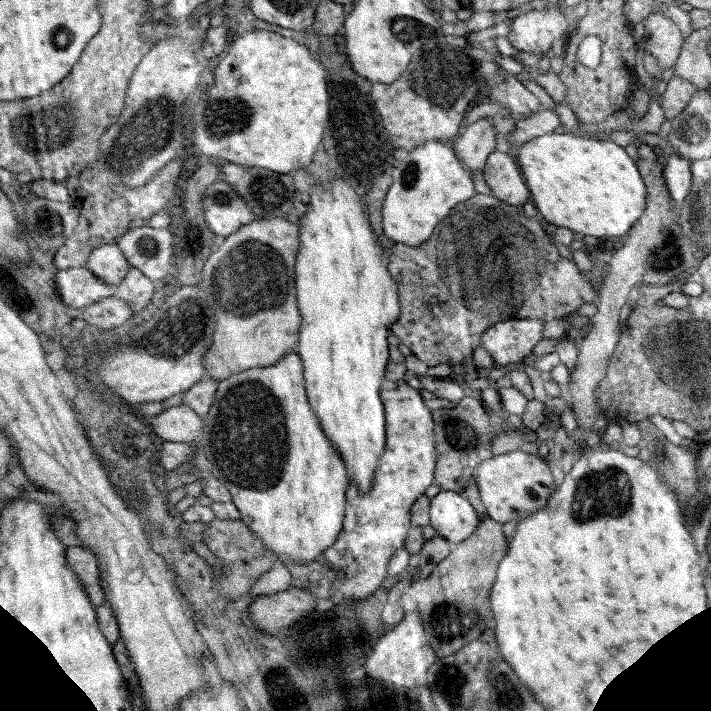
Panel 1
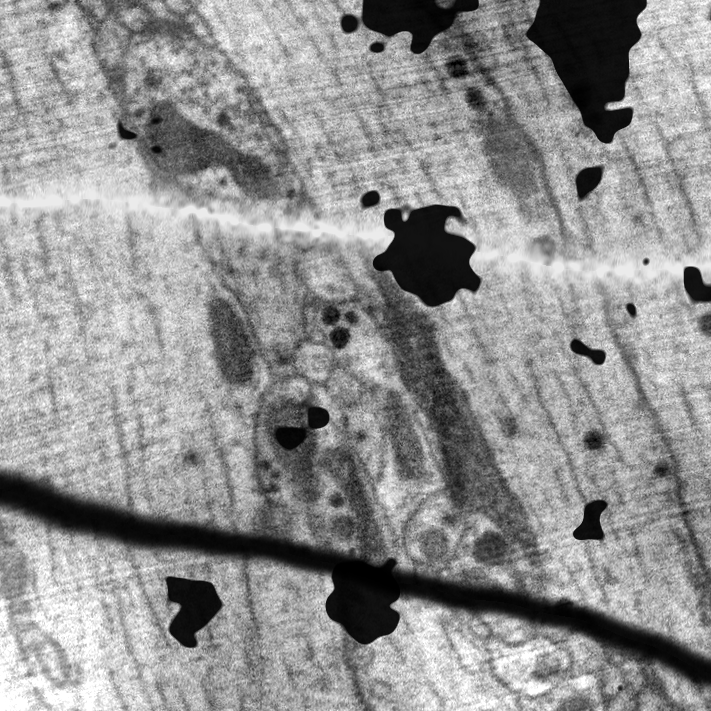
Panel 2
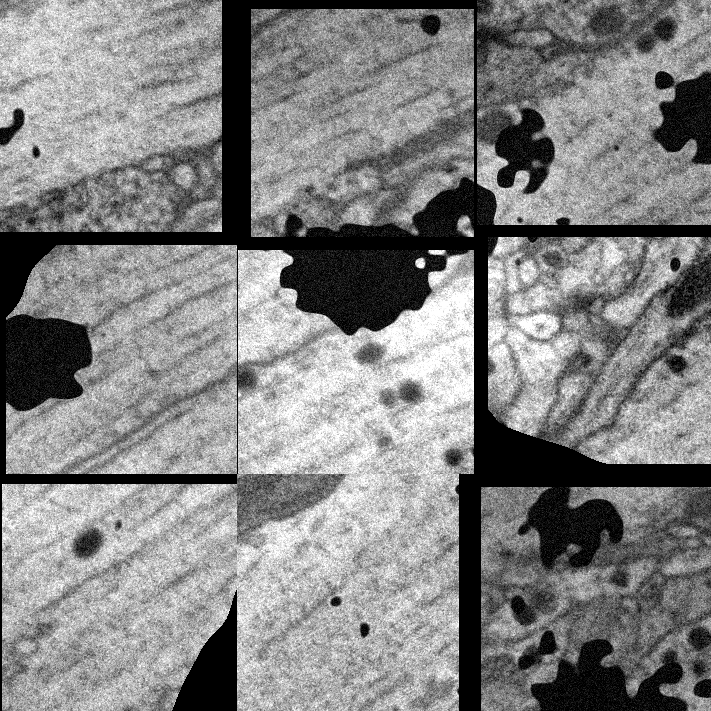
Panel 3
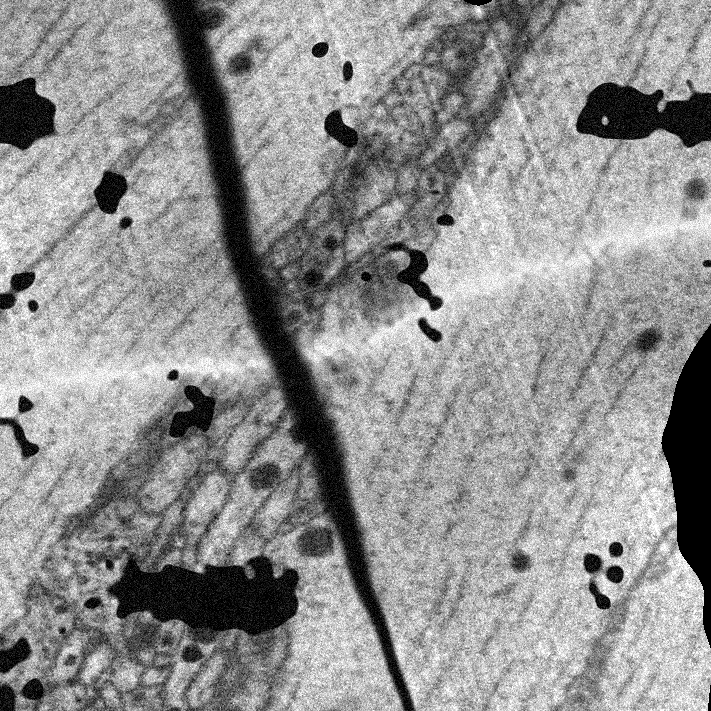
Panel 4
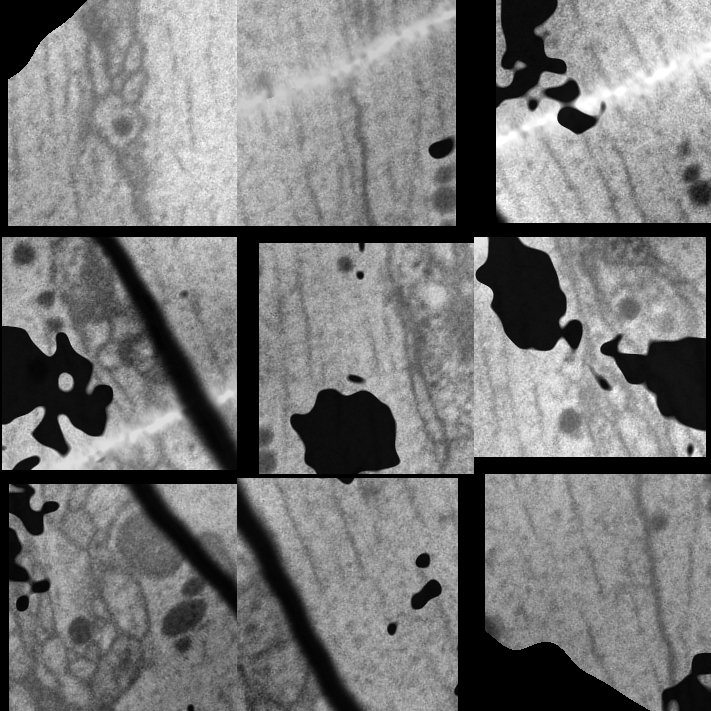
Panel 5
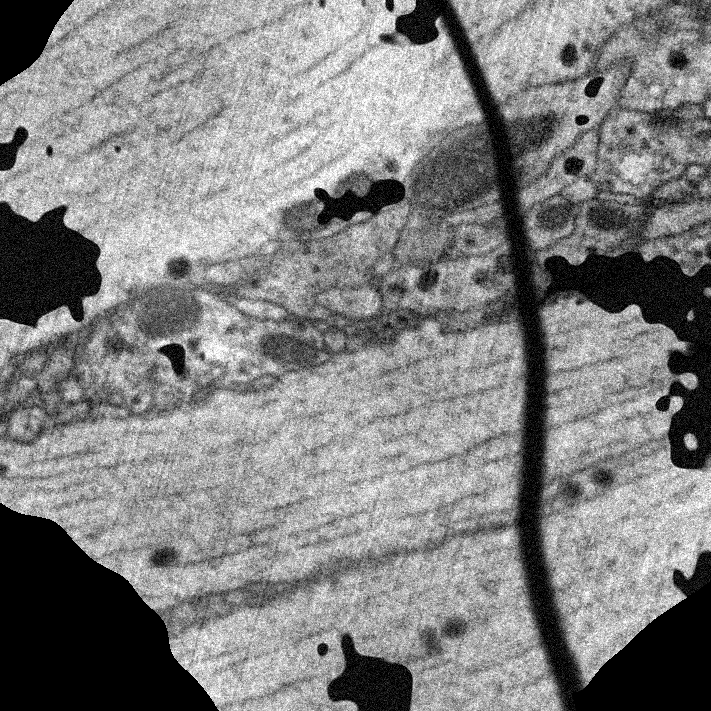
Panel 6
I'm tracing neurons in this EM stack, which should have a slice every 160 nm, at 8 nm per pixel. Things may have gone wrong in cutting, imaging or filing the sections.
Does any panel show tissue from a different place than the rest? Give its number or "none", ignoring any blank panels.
1

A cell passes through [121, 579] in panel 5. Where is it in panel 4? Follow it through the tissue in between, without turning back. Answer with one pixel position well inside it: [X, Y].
[201, 689]

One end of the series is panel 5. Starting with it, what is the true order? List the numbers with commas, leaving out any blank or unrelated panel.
5, 4, 3, 6, 2

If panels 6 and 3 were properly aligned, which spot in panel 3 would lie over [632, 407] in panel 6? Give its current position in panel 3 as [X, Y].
[343, 32]

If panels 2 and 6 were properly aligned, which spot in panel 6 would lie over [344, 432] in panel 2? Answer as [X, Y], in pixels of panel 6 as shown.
[479, 216]

